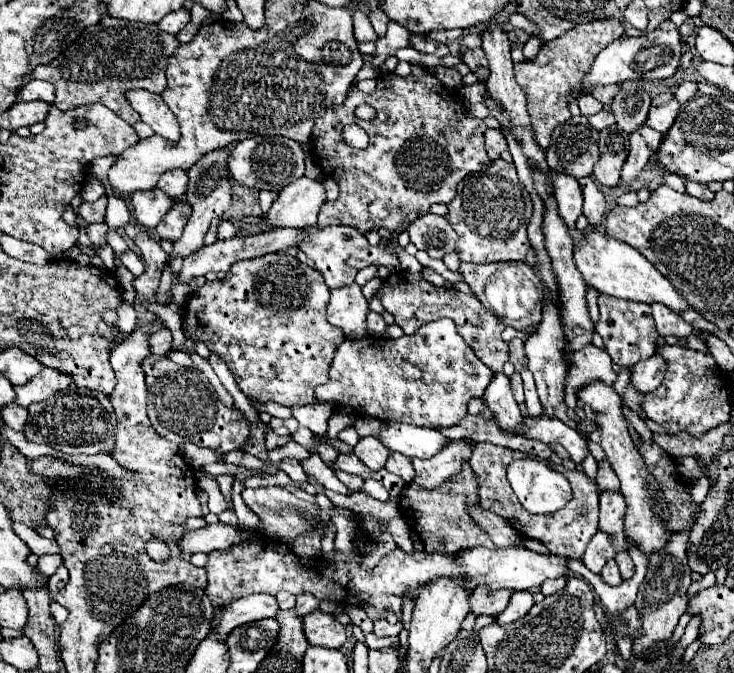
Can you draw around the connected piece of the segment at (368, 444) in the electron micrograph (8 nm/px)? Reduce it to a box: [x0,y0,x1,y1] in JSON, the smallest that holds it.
[353,437,387,471]

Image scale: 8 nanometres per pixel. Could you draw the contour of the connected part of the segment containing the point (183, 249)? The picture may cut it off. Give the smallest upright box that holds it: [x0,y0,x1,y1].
[169,143,233,261]

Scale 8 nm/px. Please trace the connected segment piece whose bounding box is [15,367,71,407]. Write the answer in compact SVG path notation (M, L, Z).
M45 367L39 373L39 377L33 377L23 387L15 387L15 393L17 393L15 403L21 405L21 407L29 407L33 403L39 403L39 401L67 389L69 383L71 383L71 379L67 375L61 375L59 371L53 371L53 369Z

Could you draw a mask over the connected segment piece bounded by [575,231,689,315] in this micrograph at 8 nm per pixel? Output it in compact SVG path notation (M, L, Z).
M597 231L585 233L583 237L583 245L575 251L575 265L579 269L579 273L583 275L583 279L593 285L599 293L617 297L617 299L625 299L625 301L639 301L639 303L663 303L667 305L673 313L685 313L689 309L687 299L677 293L677 289L671 285L671 281L667 281L667 277L663 277L647 259L641 257L641 253L637 253L635 249L631 249L629 245L611 239L607 235L599 235Z

